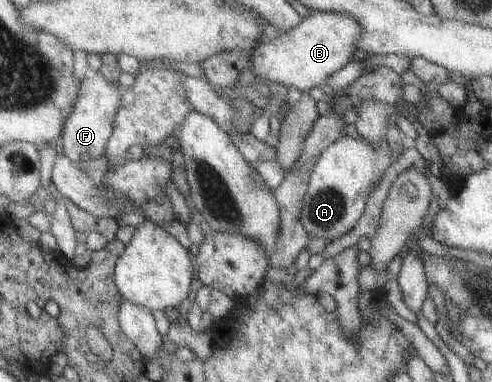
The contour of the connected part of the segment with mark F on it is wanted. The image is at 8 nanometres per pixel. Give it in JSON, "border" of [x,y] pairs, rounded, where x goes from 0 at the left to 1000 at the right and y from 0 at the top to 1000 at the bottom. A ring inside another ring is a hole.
{"border":[[[205,188],[179,191],[165,212],[148,291],[132,319],[124,374],[128,401],[148,432],[157,435],[167,419],[201,416],[213,406],[217,369],[222,369],[230,343],[238,285],[246,275],[250,236],[252,230],[238,217],[226,217],[222,207],[213,207]]]}

